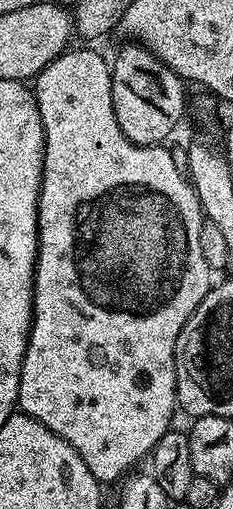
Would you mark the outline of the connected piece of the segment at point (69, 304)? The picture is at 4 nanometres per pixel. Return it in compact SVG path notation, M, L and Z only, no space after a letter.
M68 49L54 58L33 80L33 93L43 121L43 183L39 189L39 255L35 258L35 301L31 303L31 335L19 373L18 409L35 418L45 428L57 432L85 460L100 484L122 479L130 466L146 459L155 445L172 429L171 417L177 414L175 401L175 349L185 320L193 316L197 304L207 298L213 285L213 272L201 253L201 228L205 221L203 206L184 171L166 145L138 146L121 132L113 112L111 66L95 50Z

